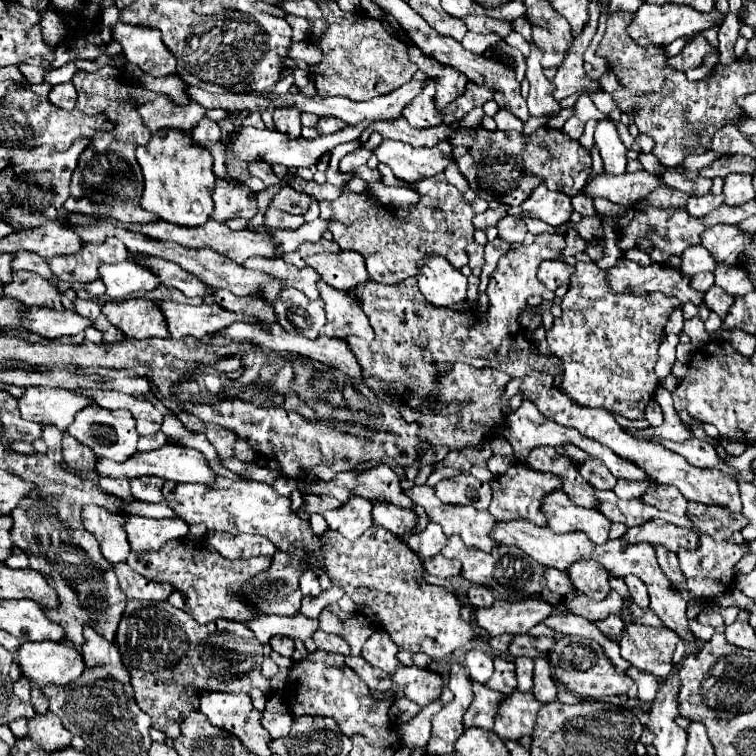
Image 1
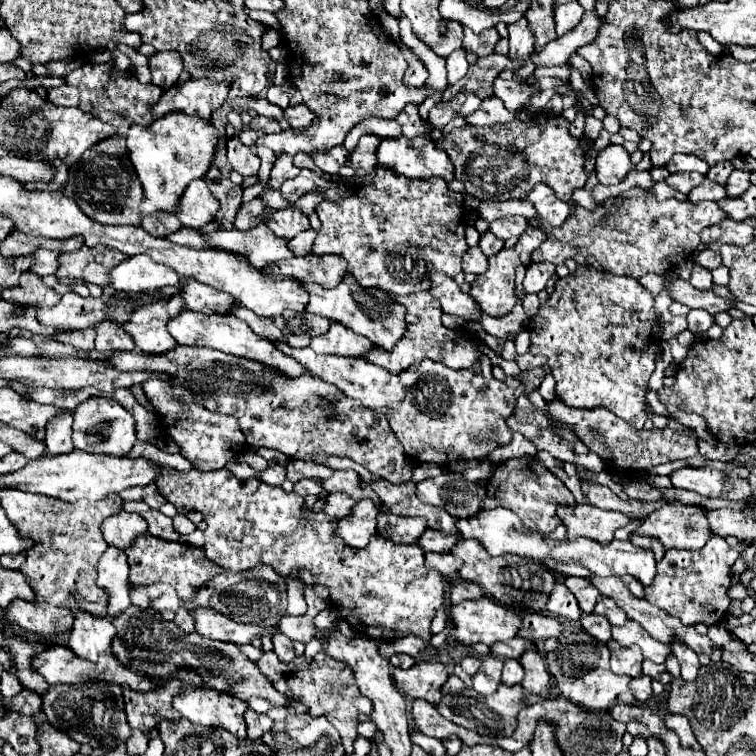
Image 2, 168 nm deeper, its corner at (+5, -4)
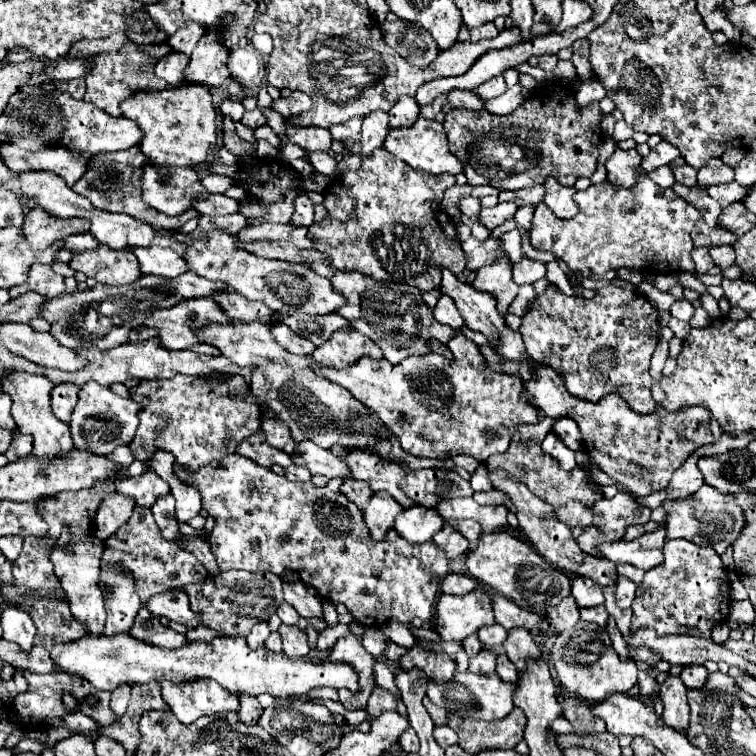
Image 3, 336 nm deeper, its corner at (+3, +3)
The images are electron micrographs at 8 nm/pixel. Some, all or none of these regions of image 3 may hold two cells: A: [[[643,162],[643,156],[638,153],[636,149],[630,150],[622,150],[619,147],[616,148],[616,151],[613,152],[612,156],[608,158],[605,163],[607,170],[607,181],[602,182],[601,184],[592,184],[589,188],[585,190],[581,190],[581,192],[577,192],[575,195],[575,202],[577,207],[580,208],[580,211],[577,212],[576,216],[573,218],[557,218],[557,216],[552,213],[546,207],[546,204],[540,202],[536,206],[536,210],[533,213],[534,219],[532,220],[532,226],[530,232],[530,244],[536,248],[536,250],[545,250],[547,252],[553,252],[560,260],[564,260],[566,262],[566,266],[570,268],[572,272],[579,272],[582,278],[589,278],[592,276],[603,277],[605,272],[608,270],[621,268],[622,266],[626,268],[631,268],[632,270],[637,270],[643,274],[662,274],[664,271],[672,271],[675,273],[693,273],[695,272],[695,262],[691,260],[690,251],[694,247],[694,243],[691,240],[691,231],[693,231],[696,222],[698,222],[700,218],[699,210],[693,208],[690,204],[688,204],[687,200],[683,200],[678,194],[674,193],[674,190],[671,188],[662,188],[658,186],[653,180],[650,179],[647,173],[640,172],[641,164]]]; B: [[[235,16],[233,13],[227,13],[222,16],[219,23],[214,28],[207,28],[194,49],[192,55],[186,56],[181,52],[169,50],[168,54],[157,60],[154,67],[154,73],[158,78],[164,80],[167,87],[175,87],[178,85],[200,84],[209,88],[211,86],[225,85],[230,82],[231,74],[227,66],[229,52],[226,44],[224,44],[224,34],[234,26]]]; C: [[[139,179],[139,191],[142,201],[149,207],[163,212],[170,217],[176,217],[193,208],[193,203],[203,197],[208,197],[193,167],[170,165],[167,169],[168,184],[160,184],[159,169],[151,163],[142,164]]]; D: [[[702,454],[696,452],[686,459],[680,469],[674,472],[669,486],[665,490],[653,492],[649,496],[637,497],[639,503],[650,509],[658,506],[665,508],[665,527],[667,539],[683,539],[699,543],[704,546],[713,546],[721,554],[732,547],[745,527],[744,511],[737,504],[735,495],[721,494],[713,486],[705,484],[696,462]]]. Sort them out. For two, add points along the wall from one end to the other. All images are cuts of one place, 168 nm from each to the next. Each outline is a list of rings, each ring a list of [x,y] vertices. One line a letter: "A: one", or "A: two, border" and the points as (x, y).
A: two, border (640, 172), (635, 184), (628, 188), (606, 182)
B: two, border (189, 57), (188, 63), (183, 70), (182, 78), (179, 81), (180, 84)
C: one
D: two, border (704, 482), (696, 491), (693, 491), (686, 497), (666, 499), (662, 504)

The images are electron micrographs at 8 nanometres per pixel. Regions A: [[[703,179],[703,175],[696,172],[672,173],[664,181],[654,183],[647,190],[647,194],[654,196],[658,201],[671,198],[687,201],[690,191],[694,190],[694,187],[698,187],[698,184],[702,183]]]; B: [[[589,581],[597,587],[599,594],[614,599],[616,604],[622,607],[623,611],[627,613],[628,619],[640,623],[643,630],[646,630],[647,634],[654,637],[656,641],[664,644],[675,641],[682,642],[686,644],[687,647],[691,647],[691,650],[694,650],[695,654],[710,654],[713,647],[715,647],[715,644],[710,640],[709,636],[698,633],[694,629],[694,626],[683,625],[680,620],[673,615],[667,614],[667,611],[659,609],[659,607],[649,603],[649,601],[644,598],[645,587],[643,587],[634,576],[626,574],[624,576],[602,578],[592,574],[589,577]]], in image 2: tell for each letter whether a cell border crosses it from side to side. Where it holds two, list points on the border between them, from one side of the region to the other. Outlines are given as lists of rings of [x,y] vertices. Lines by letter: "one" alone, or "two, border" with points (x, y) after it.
A: two, border (664, 180), (673, 188), (687, 195)
B: two, border (621, 576), (620, 579), (626, 588), (638, 598), (643, 598)

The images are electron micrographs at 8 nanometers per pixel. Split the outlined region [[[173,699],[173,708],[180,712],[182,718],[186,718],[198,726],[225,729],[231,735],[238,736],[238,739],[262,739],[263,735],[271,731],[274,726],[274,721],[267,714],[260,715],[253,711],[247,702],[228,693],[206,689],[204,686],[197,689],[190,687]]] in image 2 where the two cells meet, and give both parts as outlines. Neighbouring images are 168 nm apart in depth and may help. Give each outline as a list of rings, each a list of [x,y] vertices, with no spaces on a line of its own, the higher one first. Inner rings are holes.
[[[204,686],[197,689],[190,687],[173,699],[173,708],[191,723],[225,729],[231,735],[238,736],[238,739],[247,739],[244,718],[245,711],[249,709],[247,702]]]
[[[249,708],[244,713],[245,723],[247,725],[247,739],[258,740],[262,739],[266,732],[272,730],[274,721],[267,714],[260,715],[252,708]]]

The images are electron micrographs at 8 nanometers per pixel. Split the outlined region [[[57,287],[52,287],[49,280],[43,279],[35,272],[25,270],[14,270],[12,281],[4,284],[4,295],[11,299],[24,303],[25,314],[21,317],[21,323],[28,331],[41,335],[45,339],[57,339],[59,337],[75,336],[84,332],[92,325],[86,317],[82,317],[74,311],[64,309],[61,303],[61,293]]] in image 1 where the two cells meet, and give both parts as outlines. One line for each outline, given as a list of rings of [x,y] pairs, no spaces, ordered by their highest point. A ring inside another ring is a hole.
[[[14,270],[12,281],[4,284],[4,295],[24,303],[25,306],[47,307],[61,311],[61,293],[52,287],[49,280],[35,272]]]
[[[26,306],[21,323],[28,331],[41,335],[45,339],[75,336],[92,325],[86,317],[74,311],[62,309],[57,311],[47,307]]]

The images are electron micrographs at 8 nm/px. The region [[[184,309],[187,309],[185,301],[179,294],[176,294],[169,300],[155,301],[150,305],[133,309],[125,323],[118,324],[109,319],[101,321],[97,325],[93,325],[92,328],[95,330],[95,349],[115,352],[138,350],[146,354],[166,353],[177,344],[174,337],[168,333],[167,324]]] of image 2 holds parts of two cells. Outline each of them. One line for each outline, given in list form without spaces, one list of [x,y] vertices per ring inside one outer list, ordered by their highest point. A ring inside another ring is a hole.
[[[176,294],[169,300],[155,301],[133,309],[128,320],[121,323],[121,327],[132,336],[138,351],[146,354],[166,353],[177,344],[168,333],[167,324],[184,309],[187,309],[185,301]]]
[[[112,320],[101,321],[93,325],[95,330],[95,349],[98,351],[133,351],[137,350],[132,336],[124,332],[121,324]]]

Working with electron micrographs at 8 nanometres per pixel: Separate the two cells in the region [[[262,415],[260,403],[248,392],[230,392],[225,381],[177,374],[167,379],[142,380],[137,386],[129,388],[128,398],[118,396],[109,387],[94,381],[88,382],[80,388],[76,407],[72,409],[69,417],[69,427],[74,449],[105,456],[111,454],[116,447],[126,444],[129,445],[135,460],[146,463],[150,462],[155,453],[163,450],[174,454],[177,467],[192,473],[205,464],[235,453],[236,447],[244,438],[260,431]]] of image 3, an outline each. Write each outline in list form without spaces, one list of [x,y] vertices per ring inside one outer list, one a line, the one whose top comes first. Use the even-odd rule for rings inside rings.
[[[181,374],[167,379],[145,379],[137,386],[129,388],[129,397],[142,406],[142,411],[139,413],[139,426],[129,447],[135,460],[146,463],[150,462],[155,453],[163,450],[174,454],[174,463],[177,467],[187,469],[190,473],[196,472],[205,464],[235,453],[236,447],[244,438],[255,434],[261,428],[263,412],[257,399],[248,392],[246,394],[230,392],[225,381]]]
[[[94,381],[84,384],[80,388],[76,407],[72,409],[72,415],[69,417],[74,449],[105,456],[118,446],[129,445],[139,426],[140,411],[140,403],[130,397],[118,396],[109,387]]]

